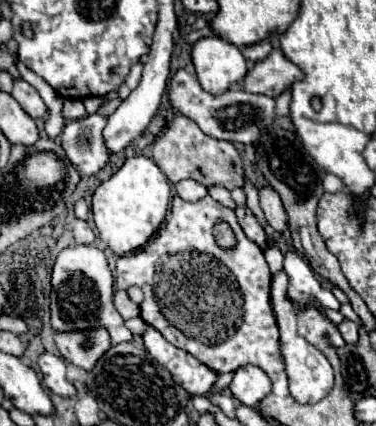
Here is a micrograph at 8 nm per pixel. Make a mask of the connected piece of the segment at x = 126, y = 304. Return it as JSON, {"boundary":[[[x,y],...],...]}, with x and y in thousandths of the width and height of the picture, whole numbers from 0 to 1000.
{"boundary":[[[311,681],[301,695],[301,714],[311,723],[311,732],[338,751],[338,746],[359,746],[370,737],[370,718],[359,709],[348,709],[348,700],[338,695],[332,681]]]}

